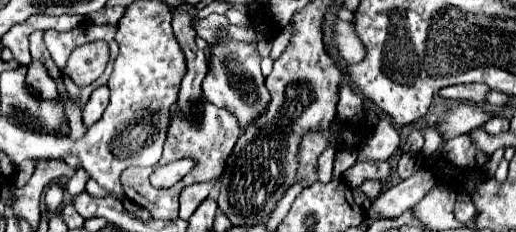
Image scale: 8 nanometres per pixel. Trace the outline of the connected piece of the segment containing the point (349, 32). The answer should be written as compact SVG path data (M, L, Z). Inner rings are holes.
M338 21L338 25L334 27L334 31L338 33L338 49L340 49L340 57L352 65L352 63L360 63L366 57L366 47L362 45L360 37L356 35L352 23L346 21Z

